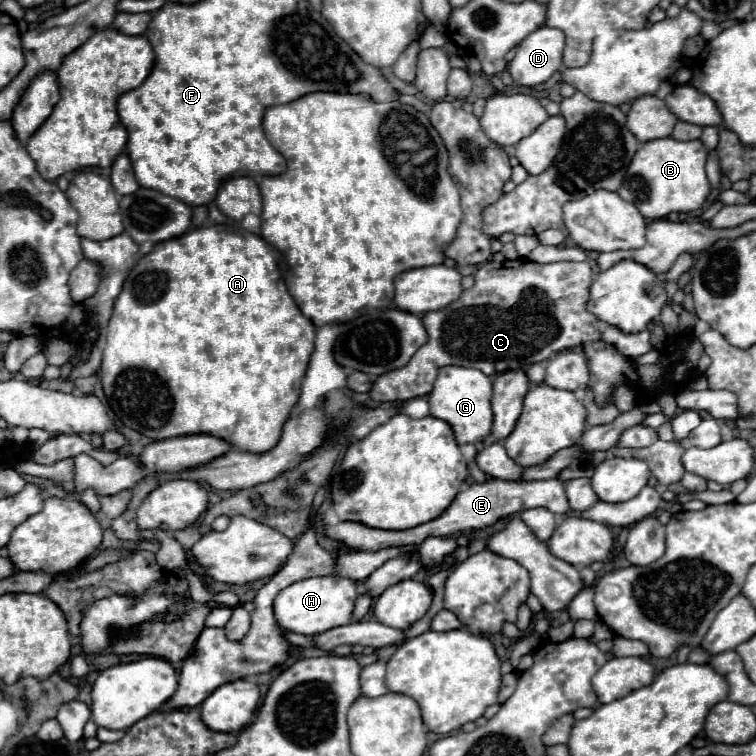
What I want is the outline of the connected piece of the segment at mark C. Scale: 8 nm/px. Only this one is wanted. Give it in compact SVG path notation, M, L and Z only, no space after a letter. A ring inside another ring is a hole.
M516 259L516 261L510 261L510 263L504 263L500 269L490 269L486 271L486 267L480 267L474 275L476 283L466 289L460 299L456 299L452 305L448 305L446 309L440 309L440 311L430 311L422 317L422 323L426 327L426 333L428 333L428 341L412 355L412 361L408 361L404 367L400 369L394 369L394 371L388 371L384 375L380 375L372 389L368 391L368 395L378 401L378 403L386 403L386 401L408 401L408 399L414 399L414 397L424 397L432 391L432 385L434 385L434 379L438 375L438 369L440 367L446 367L446 365L460 365L460 367L474 367L474 369L480 369L484 375L496 375L496 373L502 373L506 369L526 369L534 363L542 363L546 361L550 355L558 353L558 351L564 351L564 349L572 349L572 347L578 347L582 343L588 343L588 341L598 341L600 339L600 331L596 327L598 319L586 309L586 303L588 303L588 289L592 285L592 269L590 269L590 263L588 261L582 261L582 263L570 263L570 261L560 261L560 263L548 263L548 265L540 265L540 263L532 263L528 259Z

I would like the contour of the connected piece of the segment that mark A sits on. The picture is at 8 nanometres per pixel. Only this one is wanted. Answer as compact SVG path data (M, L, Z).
M212 225L212 227L198 227L182 235L180 239L168 239L166 243L158 243L148 255L144 255L128 273L124 281L124 289L114 301L114 313L106 327L106 347L100 367L100 381L106 393L106 399L116 413L116 417L130 429L140 431L150 439L168 439L176 435L192 435L192 433L208 433L220 437L240 451L250 453L264 453L270 451L282 433L282 425L288 419L292 407L300 397L300 385L314 351L314 335L316 327L310 319L306 319L298 305L294 303L292 295L286 289L284 277L276 260L278 254L262 237L234 225Z

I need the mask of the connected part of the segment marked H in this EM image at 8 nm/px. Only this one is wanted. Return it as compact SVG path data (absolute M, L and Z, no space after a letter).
M326 575L326 577L310 577L292 583L274 599L274 615L280 627L292 633L302 635L318 635L322 631L346 625L352 621L354 601L358 597L358 585L352 579L342 575Z

